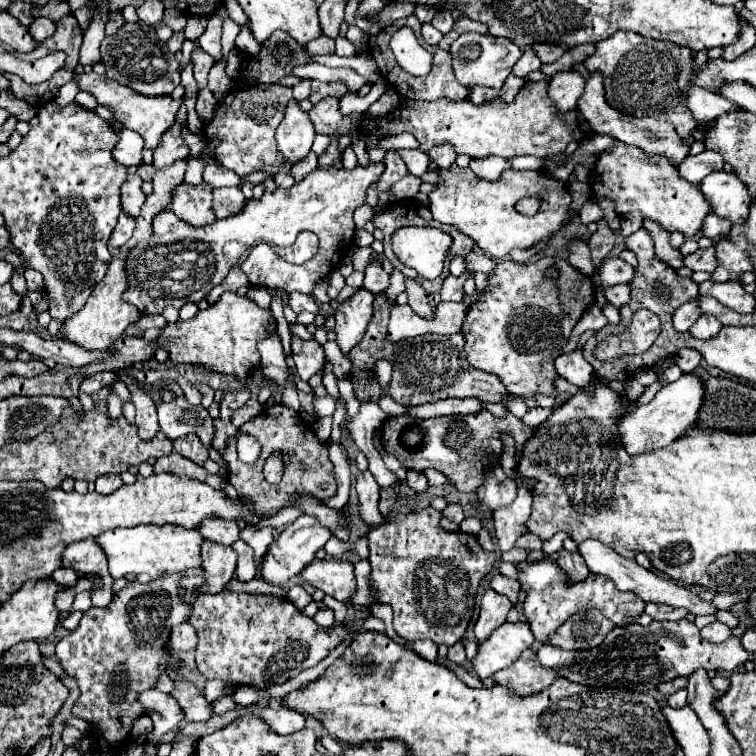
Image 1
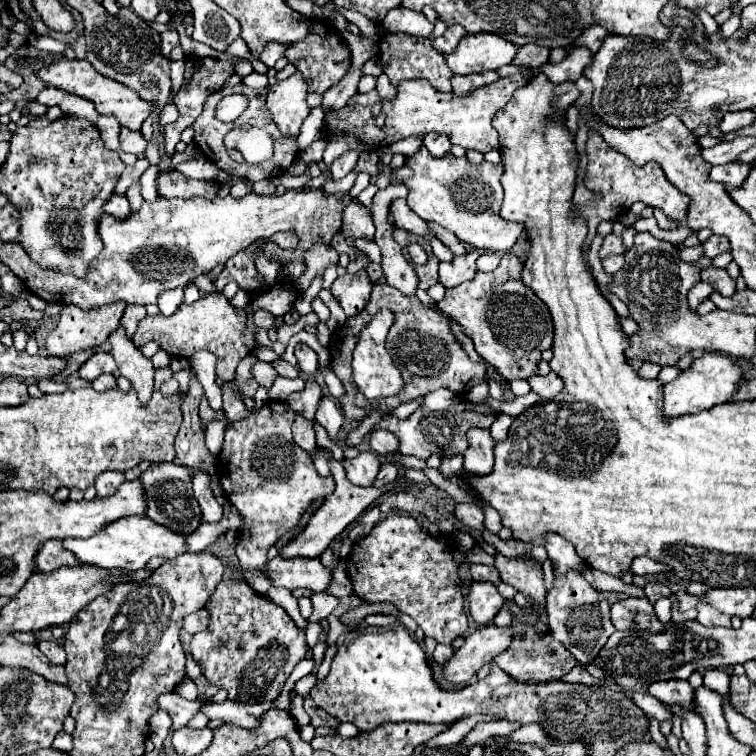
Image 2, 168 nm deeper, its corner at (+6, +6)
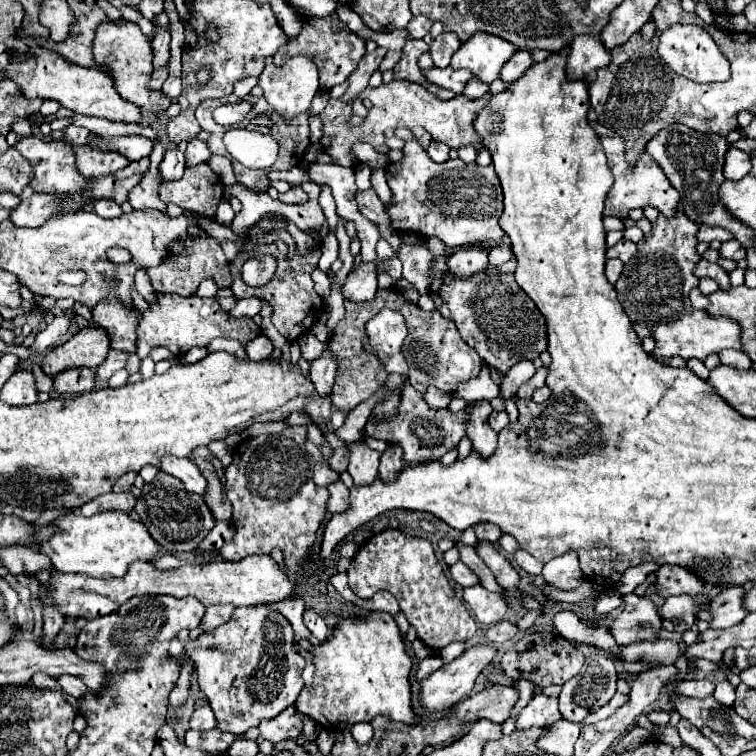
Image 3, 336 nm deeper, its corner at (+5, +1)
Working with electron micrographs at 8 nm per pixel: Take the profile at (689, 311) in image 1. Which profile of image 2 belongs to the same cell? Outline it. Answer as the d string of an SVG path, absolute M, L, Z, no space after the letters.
M698 282L698 284L688 292L688 304L692 306L692 310L696 310L696 306L698 306L702 300L706 300L712 292L714 292L714 288L712 288L710 284Z

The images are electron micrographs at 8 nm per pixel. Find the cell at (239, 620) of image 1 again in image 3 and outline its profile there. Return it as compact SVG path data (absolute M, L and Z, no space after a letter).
M257 605L257 607L237 607L227 623L199 635L197 639L191 639L185 645L187 655L195 663L199 687L207 695L209 705L215 713L219 731L243 733L251 727L257 727L261 719L271 719L279 715L285 707L295 703L297 695L303 689L301 671L305 667L305 661L295 651L293 641L295 641L293 629L289 621L279 611L273 611L267 605Z

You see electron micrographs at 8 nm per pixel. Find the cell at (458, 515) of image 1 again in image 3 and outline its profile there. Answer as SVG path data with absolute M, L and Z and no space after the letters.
M477 523L473 529L477 539L487 539L489 543L495 543L501 537L501 529L493 523Z

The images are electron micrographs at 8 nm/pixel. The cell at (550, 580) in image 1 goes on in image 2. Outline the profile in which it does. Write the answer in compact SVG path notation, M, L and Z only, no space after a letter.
M502 554L494 556L494 566L500 572L500 578L514 586L518 592L532 596L534 606L532 610L538 616L544 616L544 604L546 604L546 590L544 590L544 574L542 568L536 566L532 560L508 560Z

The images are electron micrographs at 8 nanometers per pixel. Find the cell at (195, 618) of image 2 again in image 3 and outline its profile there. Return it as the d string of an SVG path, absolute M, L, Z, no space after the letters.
M213 605L213 607L207 607L201 623L199 623L199 629L203 631L211 631L215 627L219 627L221 623L229 621L231 613L233 613L233 605Z

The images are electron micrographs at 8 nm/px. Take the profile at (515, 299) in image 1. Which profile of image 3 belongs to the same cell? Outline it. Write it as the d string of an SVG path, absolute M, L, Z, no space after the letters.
M449 253L433 259L433 283L429 291L429 297L435 301L441 315L453 319L463 341L499 373L507 373L521 359L535 361L539 353L547 349L547 323L535 303L513 279L517 267L515 257L505 265L489 267L467 281L459 281L447 271L447 257Z

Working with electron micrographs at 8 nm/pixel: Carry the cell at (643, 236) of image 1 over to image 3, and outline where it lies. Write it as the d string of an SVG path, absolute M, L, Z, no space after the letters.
M677 212L673 218L660 214L657 221L652 223L651 231L637 243L637 253L623 265L621 279L615 283L619 303L623 305L631 321L639 321L651 331L651 337L655 339L653 357L661 361L667 361L673 355L679 355L685 361L705 359L707 355L719 353L723 349L741 349L741 329L737 327L737 323L733 323L733 319L705 315L705 311L697 311L689 303L689 283L699 283L699 279L693 275L695 265L701 261L701 255L695 249L697 229L697 223L689 221L684 213Z

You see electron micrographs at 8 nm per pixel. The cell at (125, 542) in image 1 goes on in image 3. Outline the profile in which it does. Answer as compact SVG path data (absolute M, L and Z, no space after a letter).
M103 511L93 517L83 515L65 515L55 521L61 529L49 541L39 545L41 553L49 555L53 567L61 573L83 573L89 577L123 577L131 563L145 561L149 563L157 553L157 541L145 531L141 521L133 521L123 511Z

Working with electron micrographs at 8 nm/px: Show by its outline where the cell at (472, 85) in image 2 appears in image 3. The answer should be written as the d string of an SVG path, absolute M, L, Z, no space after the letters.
M433 67L433 69L425 71L425 77L427 77L431 83L435 83L435 85L439 85L439 87L445 87L445 89L451 89L451 91L455 91L455 93L459 95L459 93L463 93L465 85L467 85L475 75L473 75L471 71L465 71L465 69L453 71L451 67L445 67L445 69Z

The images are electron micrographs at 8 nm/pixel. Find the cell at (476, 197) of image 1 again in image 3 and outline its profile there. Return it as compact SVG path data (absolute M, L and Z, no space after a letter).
M399 127L395 135L405 141L405 159L387 167L387 183L393 191L393 207L387 209L391 227L395 231L417 231L427 237L437 237L447 247L501 243L505 233L501 231L497 219L501 217L503 191L493 165L467 165L461 159L435 163L409 129Z

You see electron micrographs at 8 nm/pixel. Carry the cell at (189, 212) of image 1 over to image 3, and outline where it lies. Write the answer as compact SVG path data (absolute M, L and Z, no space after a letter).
M207 163L187 167L179 181L163 181L159 197L165 203L175 203L185 211L199 211L213 217L223 197L223 183Z

